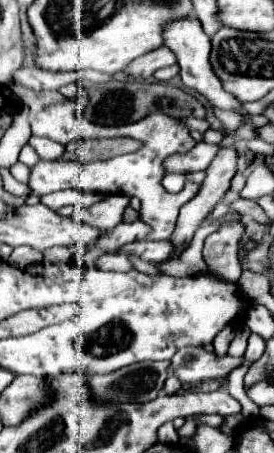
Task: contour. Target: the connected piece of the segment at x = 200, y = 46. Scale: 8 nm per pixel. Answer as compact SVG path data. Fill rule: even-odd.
M188 17L188 19L174 19L172 23L166 23L164 25L164 31L162 31L162 37L164 37L164 45L170 47L170 51L176 55L182 71L180 71L180 77L184 81L186 87L192 87L196 89L198 93L202 93L210 105L214 107L220 107L220 109L234 109L238 113L244 113L242 107L240 107L240 101L226 93L222 89L222 83L220 79L214 75L212 67L210 67L210 61L208 61L208 55L210 55L210 37L204 35L204 29L202 29L202 23L196 19L196 17Z

